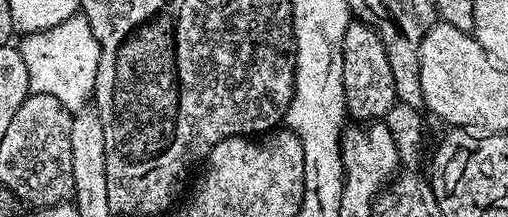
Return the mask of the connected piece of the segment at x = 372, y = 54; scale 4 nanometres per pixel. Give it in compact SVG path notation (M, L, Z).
M351 22L347 26L347 34L343 34L343 90L345 91L345 110L357 122L381 122L398 103L395 94L395 78L391 78L391 62L387 62L387 52L383 42L370 24Z

